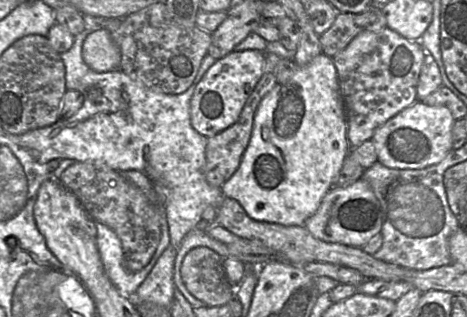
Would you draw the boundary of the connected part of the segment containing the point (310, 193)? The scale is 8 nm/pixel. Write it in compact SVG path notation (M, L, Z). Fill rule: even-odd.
M320 53L308 64L297 67L287 82L277 83L262 99L240 166L220 188L225 197L238 201L250 218L256 221L303 226L337 183L343 162L350 151L346 110L337 70L333 58Z

